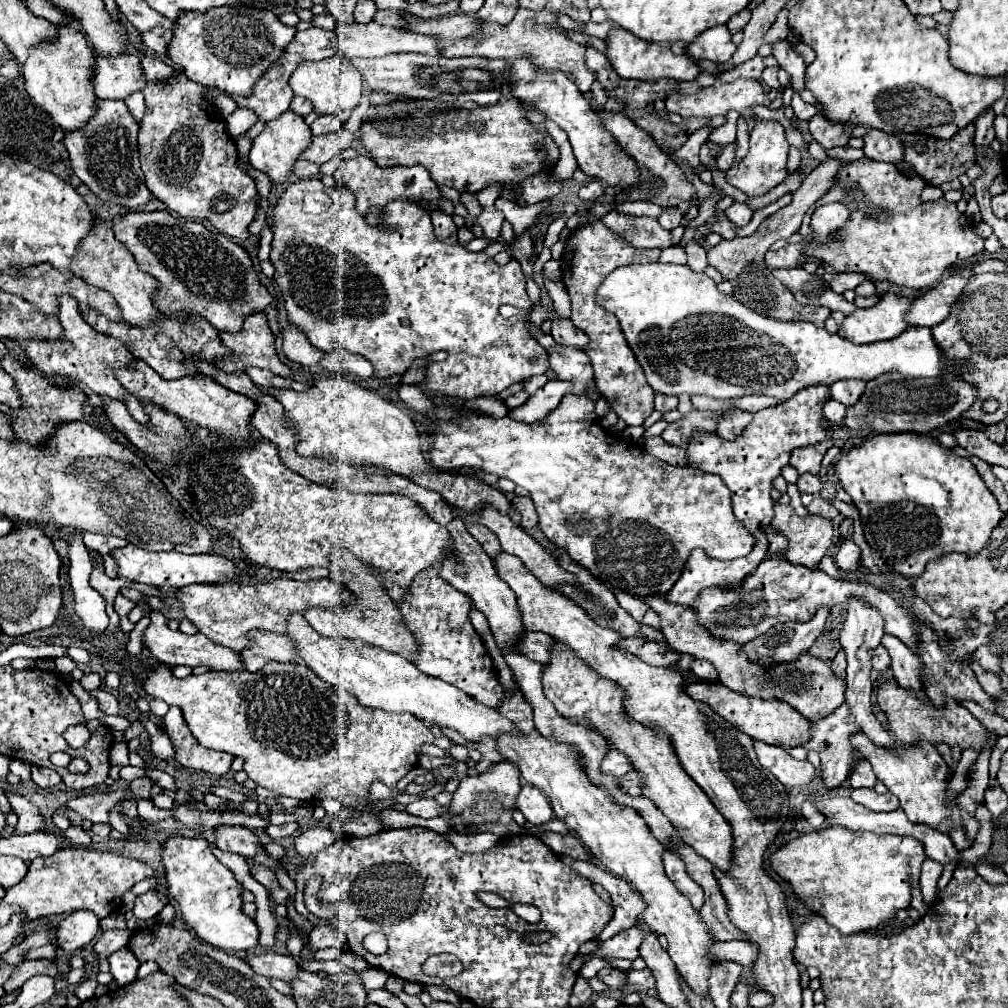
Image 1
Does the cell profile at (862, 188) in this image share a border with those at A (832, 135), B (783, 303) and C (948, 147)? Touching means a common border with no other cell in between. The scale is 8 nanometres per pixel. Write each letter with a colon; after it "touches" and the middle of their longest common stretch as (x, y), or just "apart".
A: apart
B: touches (832, 186)
C: touches (921, 177)

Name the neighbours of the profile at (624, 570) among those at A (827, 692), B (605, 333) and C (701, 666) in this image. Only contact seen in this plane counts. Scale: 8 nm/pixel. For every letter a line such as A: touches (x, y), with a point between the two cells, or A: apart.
A: touches (653, 595)
B: touches (590, 363)
C: apart

